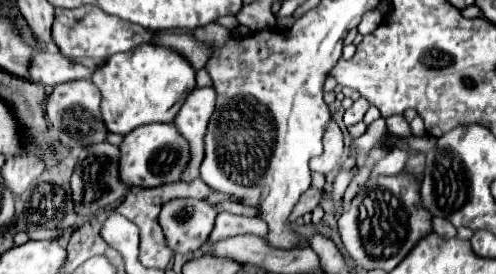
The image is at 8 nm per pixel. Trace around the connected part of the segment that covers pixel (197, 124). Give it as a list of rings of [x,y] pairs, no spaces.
[[[195,88],[187,96],[185,104],[181,106],[175,118],[177,130],[181,132],[181,136],[189,140],[193,152],[189,166],[183,172],[183,180],[193,180],[199,176],[199,164],[203,160],[203,136],[209,124],[209,116],[213,114],[215,108],[215,98],[217,92],[213,92],[213,88]]]

